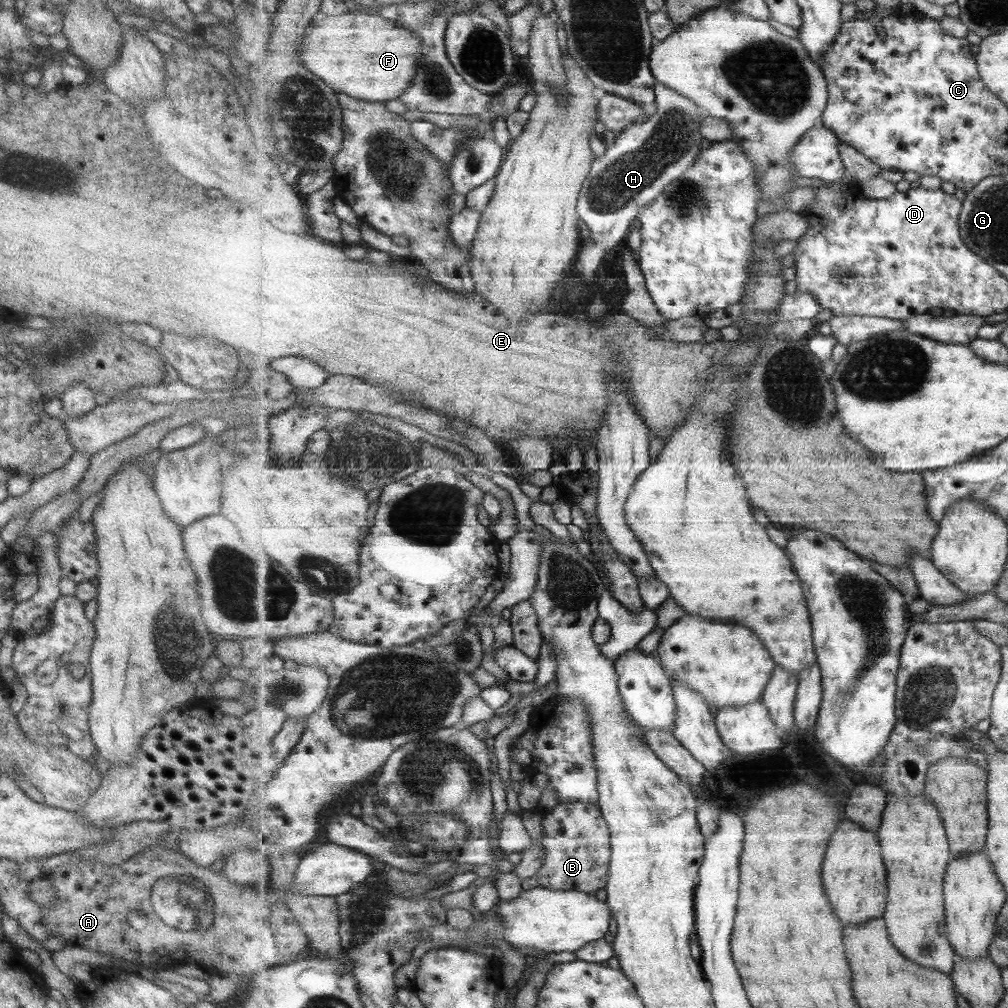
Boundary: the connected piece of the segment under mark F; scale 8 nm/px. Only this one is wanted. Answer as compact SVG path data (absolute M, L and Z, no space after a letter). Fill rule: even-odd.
M363 12L314 19L299 52L299 60L336 92L375 103L399 99L413 85L421 57L423 43L414 30L384 16Z

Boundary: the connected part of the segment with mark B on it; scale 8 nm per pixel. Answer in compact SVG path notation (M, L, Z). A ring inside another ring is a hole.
M561 802L549 812L549 818L545 818L543 824L571 826L545 826L545 838L541 840L545 860L536 873L540 886L589 894L605 889L610 877L612 832L599 805Z

